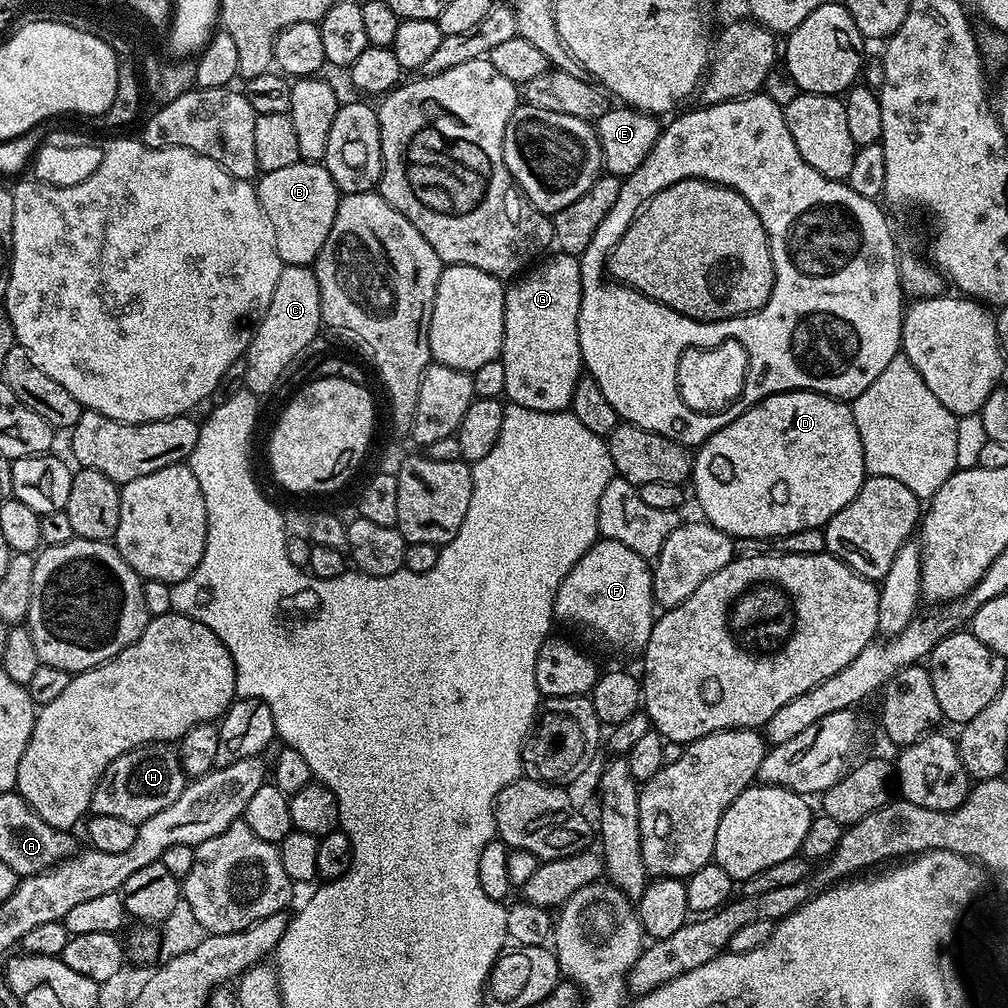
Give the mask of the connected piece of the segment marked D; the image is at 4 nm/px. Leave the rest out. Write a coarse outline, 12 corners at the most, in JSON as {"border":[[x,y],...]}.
{"border":[[779,392],[699,445],[736,540],[823,528],[866,479],[851,407]]}

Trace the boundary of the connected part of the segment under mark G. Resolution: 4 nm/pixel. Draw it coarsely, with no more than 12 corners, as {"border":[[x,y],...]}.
{"border":[[579,259],[504,293],[504,396],[571,409],[582,379]]}

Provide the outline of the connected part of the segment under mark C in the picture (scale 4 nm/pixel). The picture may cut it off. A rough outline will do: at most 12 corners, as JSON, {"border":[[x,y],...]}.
{"border":[[287,265],[243,357],[264,398],[322,329],[315,271]]}

